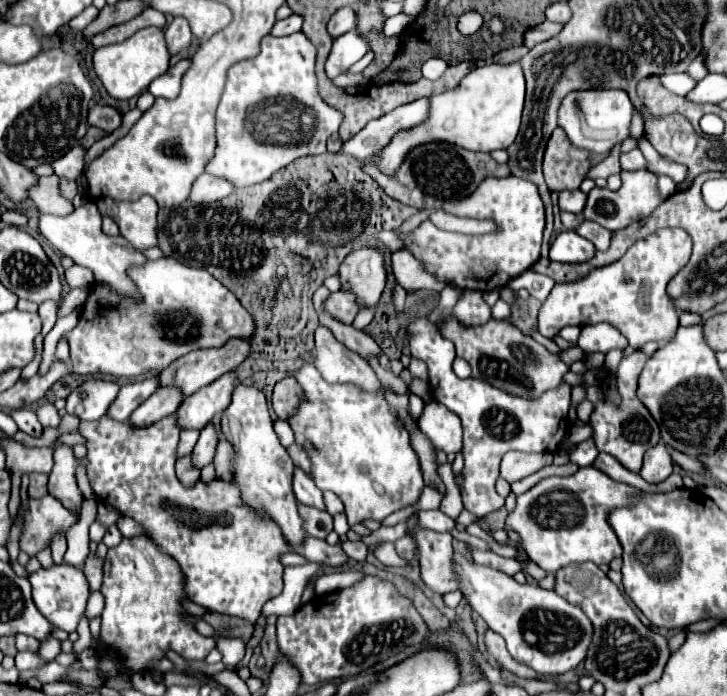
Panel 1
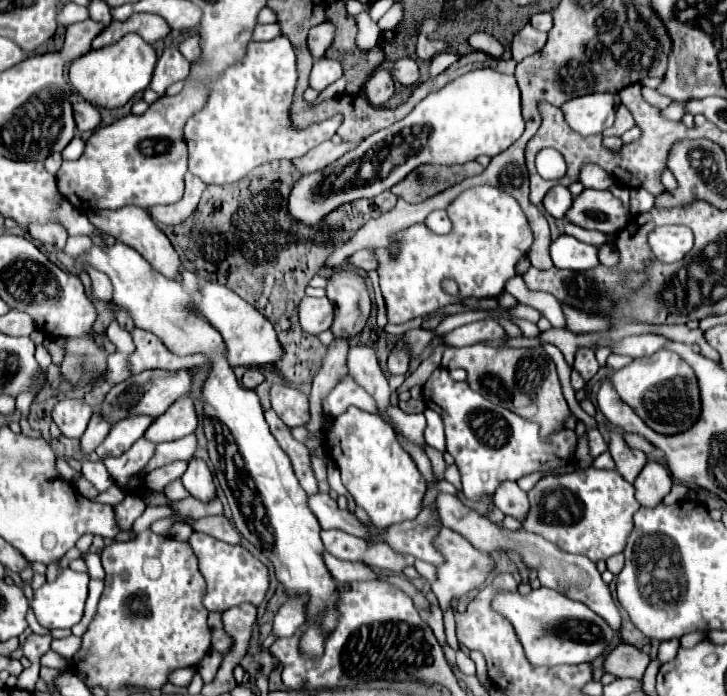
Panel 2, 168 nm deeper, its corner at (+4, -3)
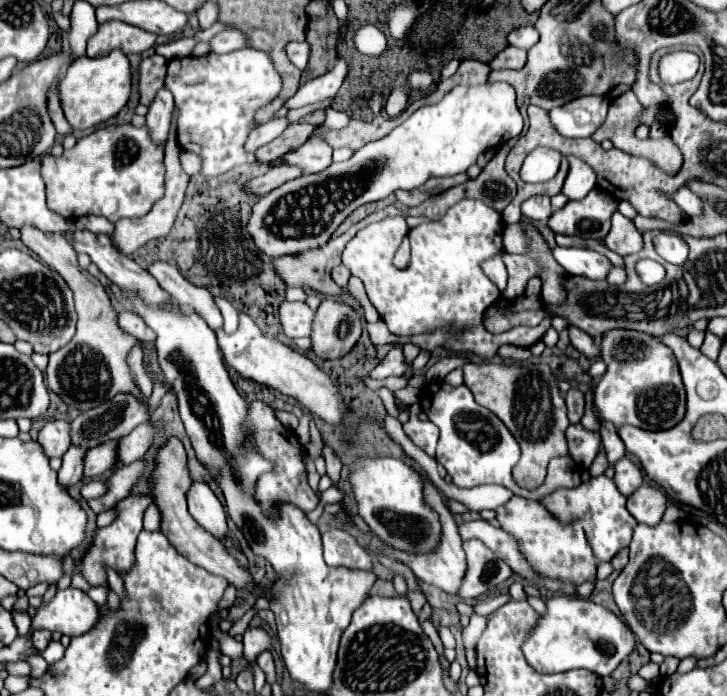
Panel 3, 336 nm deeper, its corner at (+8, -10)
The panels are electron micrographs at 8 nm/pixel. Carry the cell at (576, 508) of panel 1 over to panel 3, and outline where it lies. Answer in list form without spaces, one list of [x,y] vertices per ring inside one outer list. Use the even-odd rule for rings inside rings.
[[[604,474],[582,482],[576,488],[558,488],[552,494],[540,498],[540,502],[560,524],[572,524],[576,520],[584,522],[584,532],[596,562],[610,562],[610,558],[614,558],[622,548],[628,548],[632,540],[632,528],[636,526],[636,520],[626,510],[626,496],[620,494],[614,480],[606,478]]]

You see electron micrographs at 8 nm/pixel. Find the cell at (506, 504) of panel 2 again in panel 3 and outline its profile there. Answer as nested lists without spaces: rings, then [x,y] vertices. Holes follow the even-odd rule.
[[[512,496],[504,506],[496,508],[496,520],[504,530],[508,530],[520,542],[520,550],[540,574],[550,574],[550,578],[574,580],[576,584],[596,580],[596,562],[592,562],[592,550],[586,542],[584,530],[580,522],[574,526],[560,526],[544,506],[536,500],[528,500],[522,496]]]

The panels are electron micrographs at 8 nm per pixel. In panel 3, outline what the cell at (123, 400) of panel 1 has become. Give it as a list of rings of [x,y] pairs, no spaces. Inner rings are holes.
[[[70,446],[68,452],[62,456],[62,468],[58,470],[58,478],[62,486],[72,486],[76,482],[82,480],[84,476],[84,456],[86,456],[86,448],[82,446]]]

